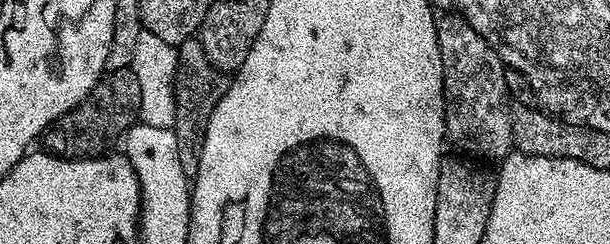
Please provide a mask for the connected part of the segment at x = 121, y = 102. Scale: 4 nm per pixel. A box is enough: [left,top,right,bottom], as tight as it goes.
[41,67,141,161]

